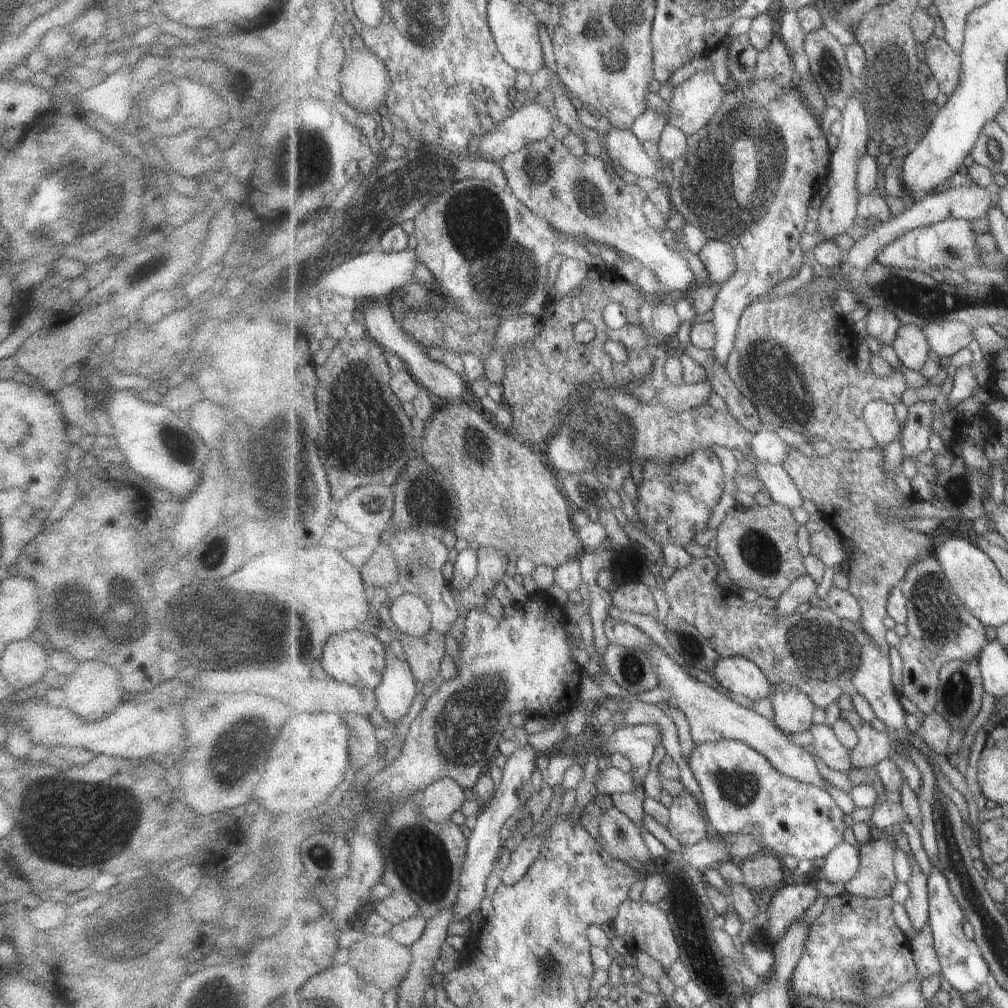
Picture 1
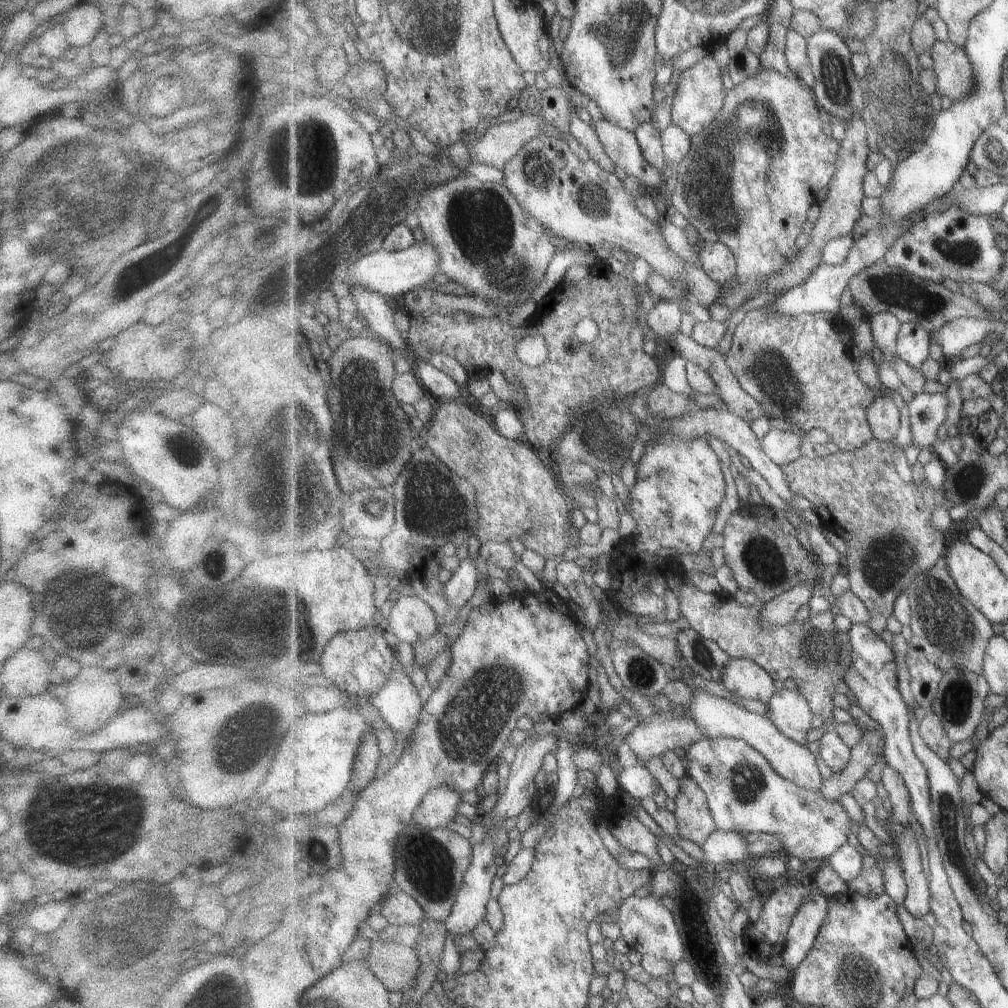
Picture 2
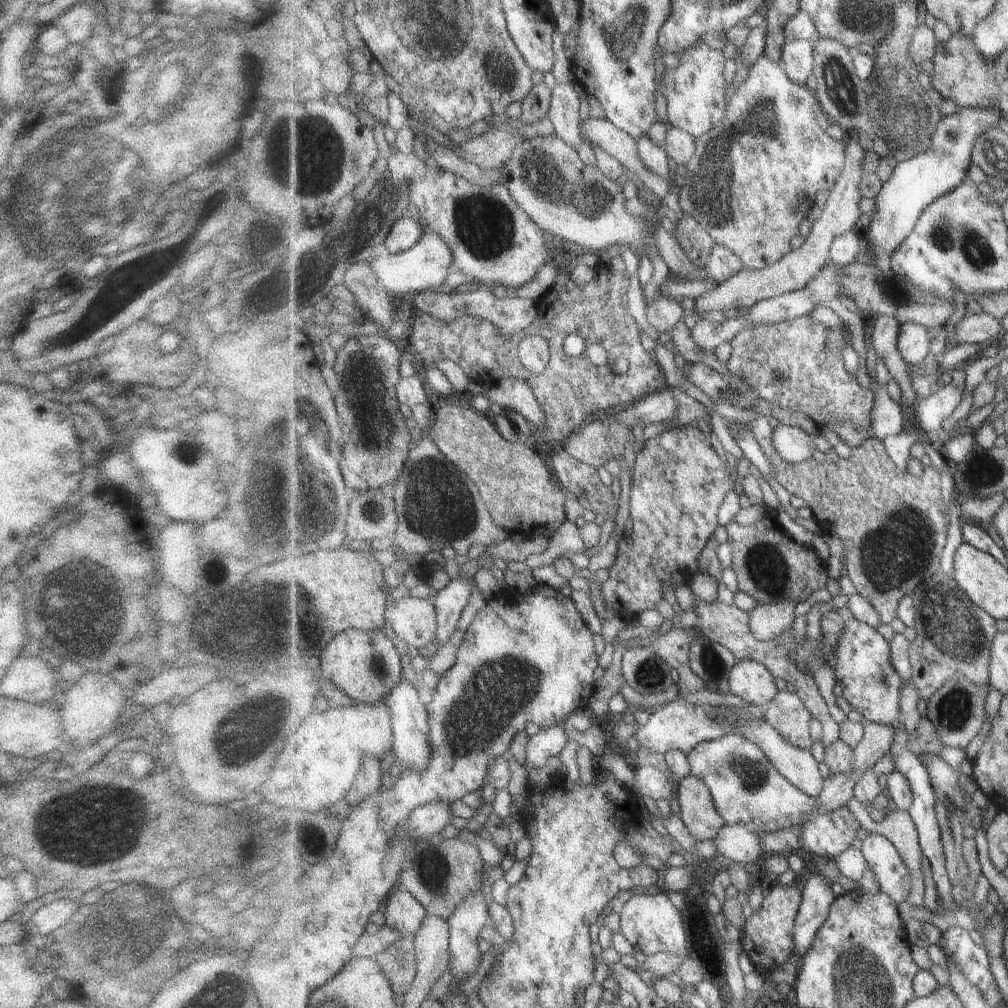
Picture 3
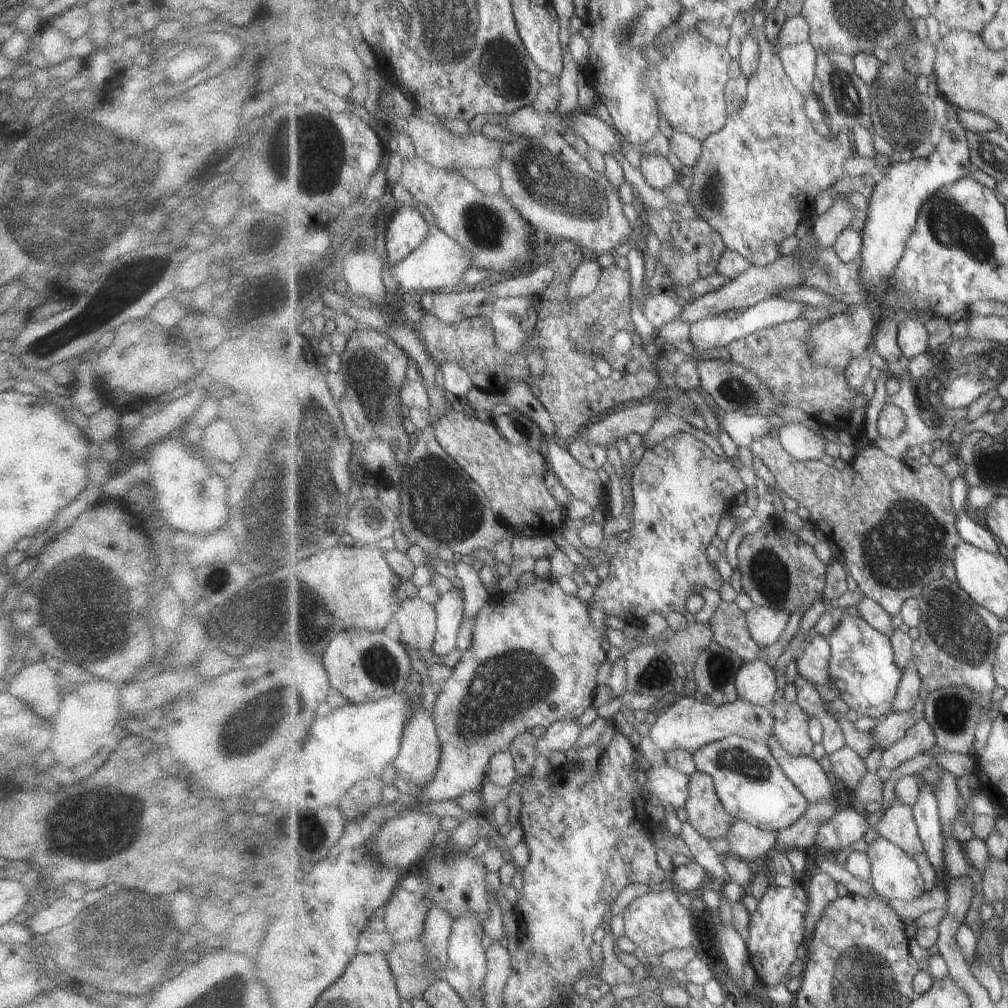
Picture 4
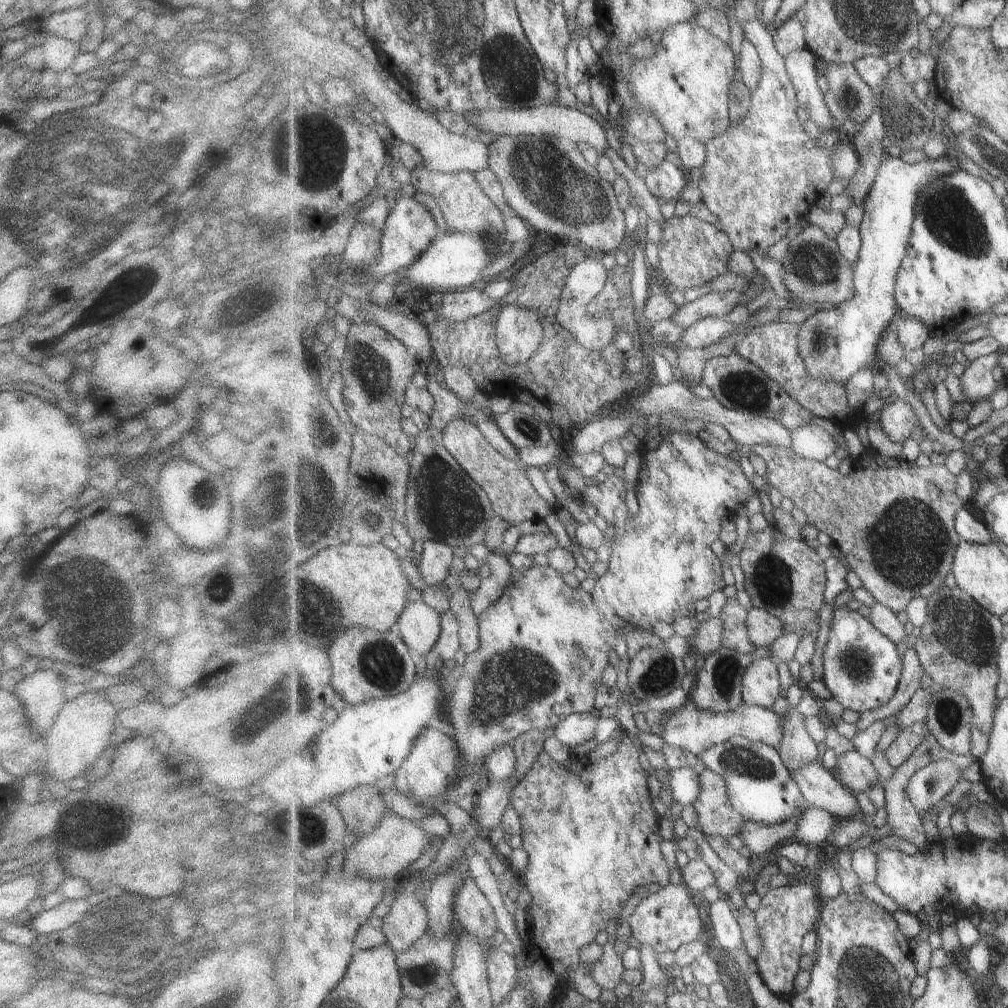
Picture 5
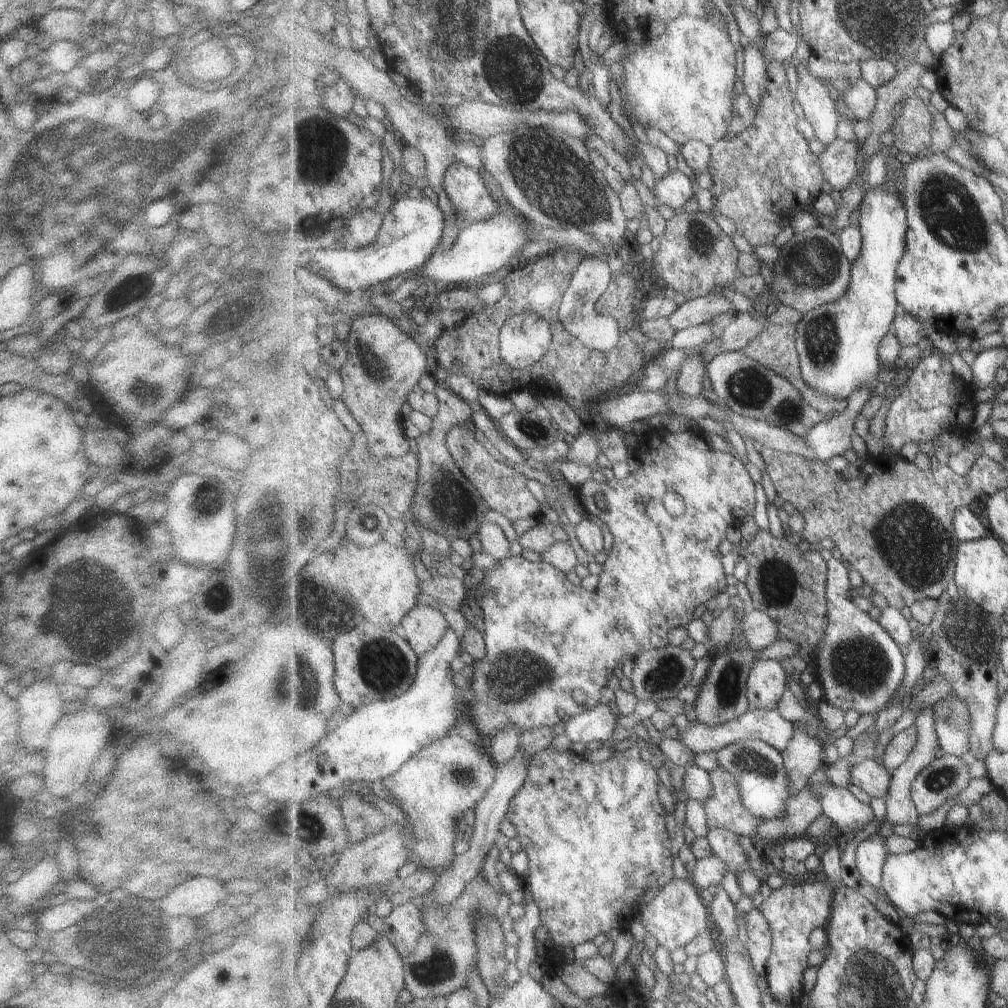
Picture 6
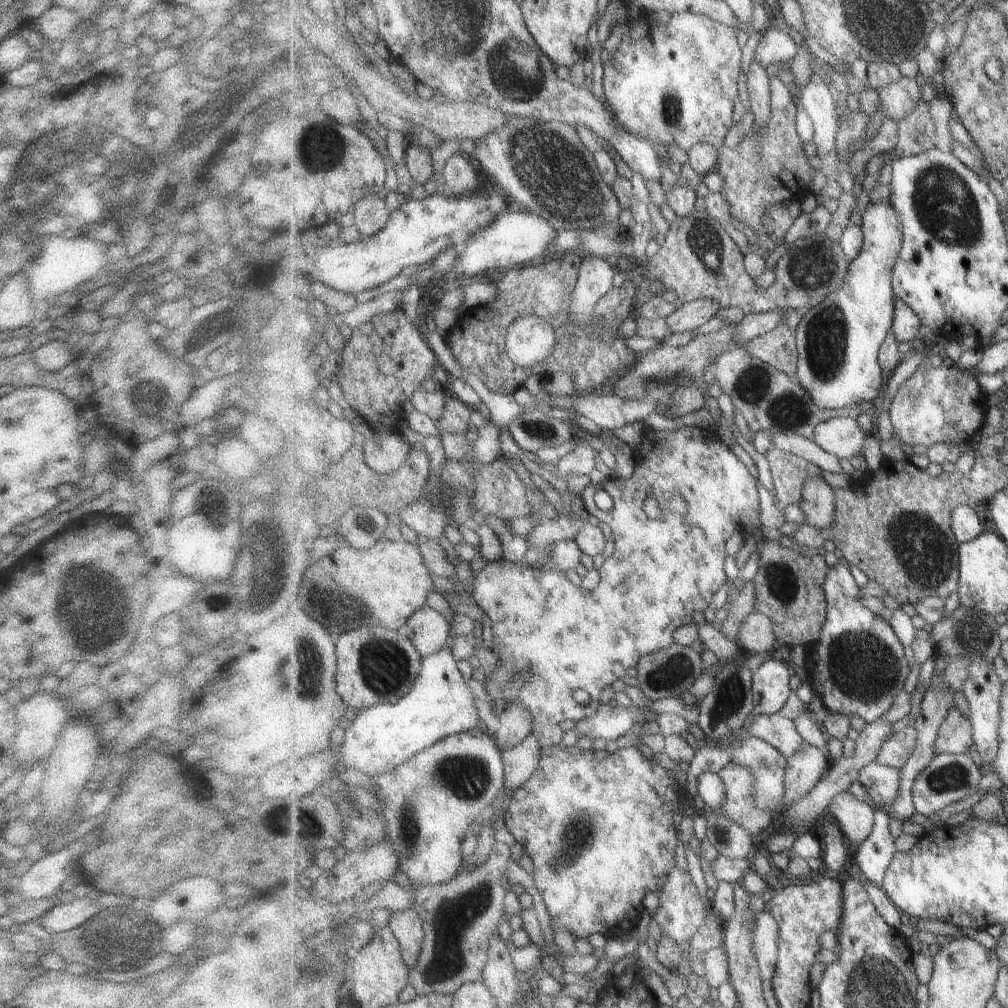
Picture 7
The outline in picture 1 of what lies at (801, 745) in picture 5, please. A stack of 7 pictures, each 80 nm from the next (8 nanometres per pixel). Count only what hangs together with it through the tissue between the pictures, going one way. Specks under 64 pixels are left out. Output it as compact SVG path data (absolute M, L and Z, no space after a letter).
M797 687L788 691L776 691L771 696L774 723L784 732L799 734L811 730L813 714L817 710L812 698Z

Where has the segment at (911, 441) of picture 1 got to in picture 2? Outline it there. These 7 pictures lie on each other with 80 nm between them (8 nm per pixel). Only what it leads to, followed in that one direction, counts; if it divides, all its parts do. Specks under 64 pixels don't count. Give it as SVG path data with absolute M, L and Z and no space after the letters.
M929 389L913 396L910 404L913 443L921 450L931 450L937 440L941 424L947 425L949 400L945 393L936 393Z

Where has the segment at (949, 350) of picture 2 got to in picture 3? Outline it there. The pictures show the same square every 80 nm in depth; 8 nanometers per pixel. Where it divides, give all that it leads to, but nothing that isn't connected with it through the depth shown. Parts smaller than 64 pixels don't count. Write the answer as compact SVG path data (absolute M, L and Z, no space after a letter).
M985 311L975 315L965 315L955 328L955 344L964 342L979 344L985 340L1000 338L999 334L1003 328L1001 324L1003 324L1001 319Z

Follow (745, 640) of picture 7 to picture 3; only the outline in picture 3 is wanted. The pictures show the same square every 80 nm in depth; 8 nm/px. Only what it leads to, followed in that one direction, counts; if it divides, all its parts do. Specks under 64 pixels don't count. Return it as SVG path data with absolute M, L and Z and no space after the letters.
M791 598L776 603L757 603L750 611L753 634L760 641L777 638L793 624L795 610L797 610L797 602Z

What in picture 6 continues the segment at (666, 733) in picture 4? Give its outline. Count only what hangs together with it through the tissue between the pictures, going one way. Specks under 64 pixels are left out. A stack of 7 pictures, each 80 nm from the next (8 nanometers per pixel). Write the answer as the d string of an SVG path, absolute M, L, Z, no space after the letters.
M749 709L745 714L732 721L720 724L716 727L710 727L708 724L703 724L698 721L698 718L690 723L691 727L680 732L681 740L693 749L693 752L714 752L725 748L739 739L759 739L767 744L773 745L773 748L784 750L790 745L794 737L795 726L794 722L786 720L779 714L777 709L773 710L753 710Z

